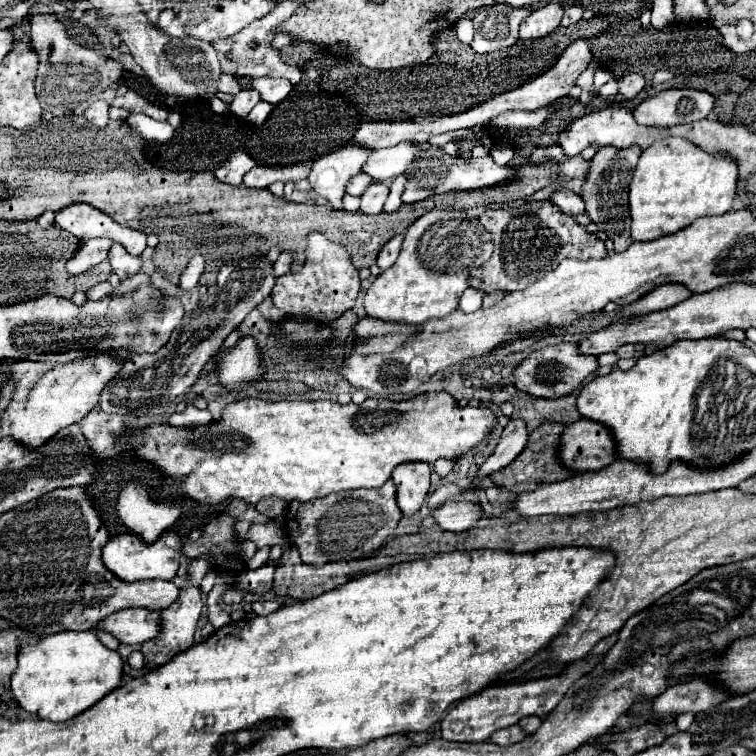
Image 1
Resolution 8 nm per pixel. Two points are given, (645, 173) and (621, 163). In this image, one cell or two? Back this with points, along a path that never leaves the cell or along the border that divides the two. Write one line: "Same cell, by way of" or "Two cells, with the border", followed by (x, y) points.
Two cells, with the border (633, 241), (630, 234), (629, 185), (643, 151)

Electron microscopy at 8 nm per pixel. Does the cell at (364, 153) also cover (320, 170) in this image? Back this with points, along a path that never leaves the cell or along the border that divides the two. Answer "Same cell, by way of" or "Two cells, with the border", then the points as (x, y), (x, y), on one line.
Same cell, by way of (320, 168)

